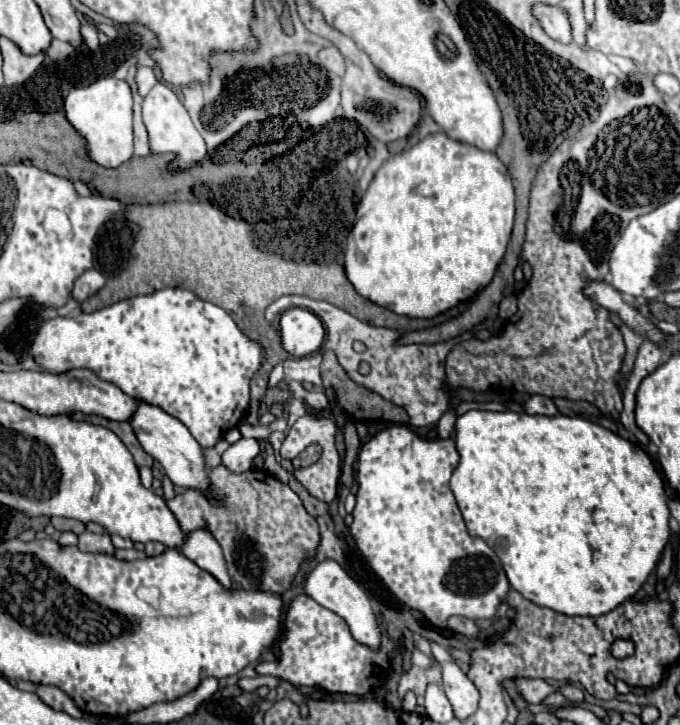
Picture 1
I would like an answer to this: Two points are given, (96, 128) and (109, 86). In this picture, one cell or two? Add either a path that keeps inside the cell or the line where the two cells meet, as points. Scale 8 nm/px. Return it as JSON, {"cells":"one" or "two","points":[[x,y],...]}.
{"cells":"one","points":[[104,108]]}

